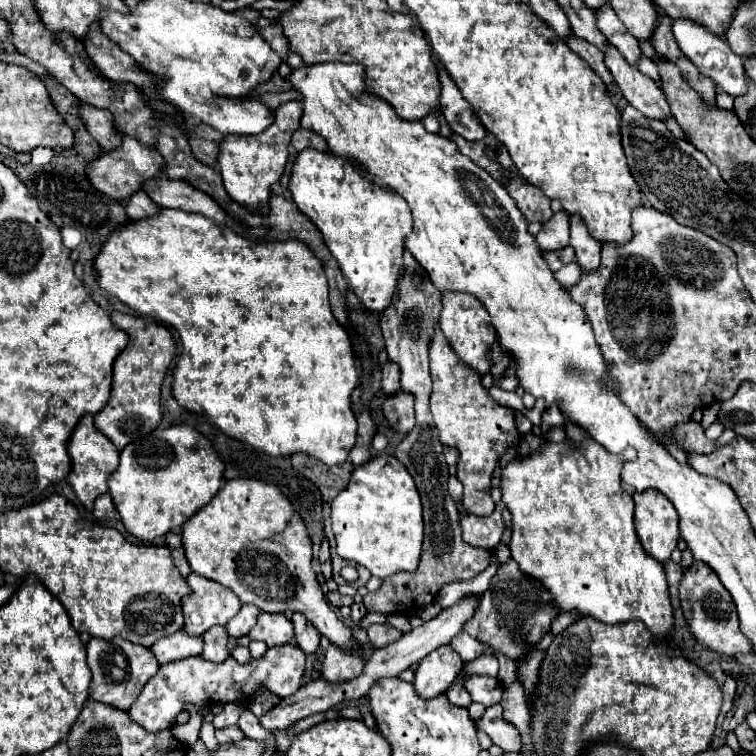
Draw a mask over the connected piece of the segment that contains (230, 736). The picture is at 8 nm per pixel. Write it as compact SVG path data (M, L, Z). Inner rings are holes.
M226 726L226 728L218 728L218 730L216 730L216 740L218 740L218 744L236 742L236 740L240 740L240 738L244 738L244 734L242 734L242 730L240 730L238 726Z

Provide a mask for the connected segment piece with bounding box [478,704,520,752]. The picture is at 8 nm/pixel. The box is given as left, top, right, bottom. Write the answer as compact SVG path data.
M494 704L486 708L482 720L478 722L478 728L482 728L496 746L500 746L504 752L518 752L520 750L520 734L514 726L506 724L502 718L502 706Z

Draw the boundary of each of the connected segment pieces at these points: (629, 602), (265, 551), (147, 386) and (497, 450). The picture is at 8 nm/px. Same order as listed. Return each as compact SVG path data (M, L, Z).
M584 438L584 442L580 446L570 446L568 440L564 440L560 444L548 442L548 444L540 446L538 450L534 450L532 454L508 462L502 470L502 486L500 486L502 502L506 504L506 508L512 514L512 538L510 538L508 548L512 552L512 558L518 562L520 570L526 572L532 578L538 578L548 588L548 592L552 592L552 598L556 598L556 606L560 608L560 612L578 610L580 616L594 616L594 618L598 618L606 624L620 624L620 622L630 622L630 620L638 618L648 626L648 630L654 636L662 638L672 628L672 604L670 604L670 596L668 596L668 584L666 584L664 568L658 560L654 560L652 556L646 554L646 550L642 548L642 544L636 536L636 530L634 530L634 502L632 502L632 496L622 488L622 478L620 478L624 460L634 458L636 458L636 451L632 448L626 449L622 454L612 455L606 448L596 444L592 438Z
M234 478L226 482L226 486L204 508L200 508L200 512L184 522L182 542L186 558L196 574L234 590L244 604L254 604L262 612L304 612L308 620L316 626L316 630L326 636L334 646L346 652L356 652L356 648L360 646L354 640L354 632L338 618L334 608L328 604L322 586L312 570L312 542L306 530L300 526L302 522L292 522L294 516L294 506L280 492L278 486L254 478Z
M112 312L110 318L118 328L128 332L130 340L114 360L114 382L110 400L104 406L104 410L100 410L100 414L94 416L94 420L96 428L104 432L104 436L108 436L116 444L116 448L122 450L126 444L146 436L160 424L162 420L160 386L176 354L176 344L168 326L152 318L142 318L122 312Z
M438 324L434 328L430 344L430 374L434 384L430 394L430 412L434 416L440 442L456 446L460 452L456 476L464 486L464 494L458 512L494 512L494 502L490 496L490 478L496 460L520 441L520 434L514 424L514 410L500 406L488 396L486 388L480 382L480 374L458 360Z

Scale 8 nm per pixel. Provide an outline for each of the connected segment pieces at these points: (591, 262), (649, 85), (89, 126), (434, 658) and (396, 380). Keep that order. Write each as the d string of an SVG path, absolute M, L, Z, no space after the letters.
M570 216L570 246L574 248L576 262L582 268L594 270L600 264L602 244L590 236L590 232L580 216Z
M614 46L606 48L604 64L612 72L614 82L622 90L624 98L634 108L644 112L644 116L654 118L654 120L662 120L662 118L670 116L668 102L662 94L662 90L656 86L656 82L652 78L648 78L646 74L642 74L638 68L630 66Z
M80 104L78 114L80 114L88 134L92 134L92 138L104 150L112 150L112 148L120 146L120 134L116 134L114 120L112 120L112 114L108 110L94 108L94 106L88 106L88 104Z
M450 644L436 648L436 652L424 656L424 660L420 660L416 668L416 678L414 678L416 692L424 698L434 698L438 694L444 694L460 674L462 666L464 666L462 658Z
M390 360L382 366L382 388L386 394L392 394L400 388L400 366Z

